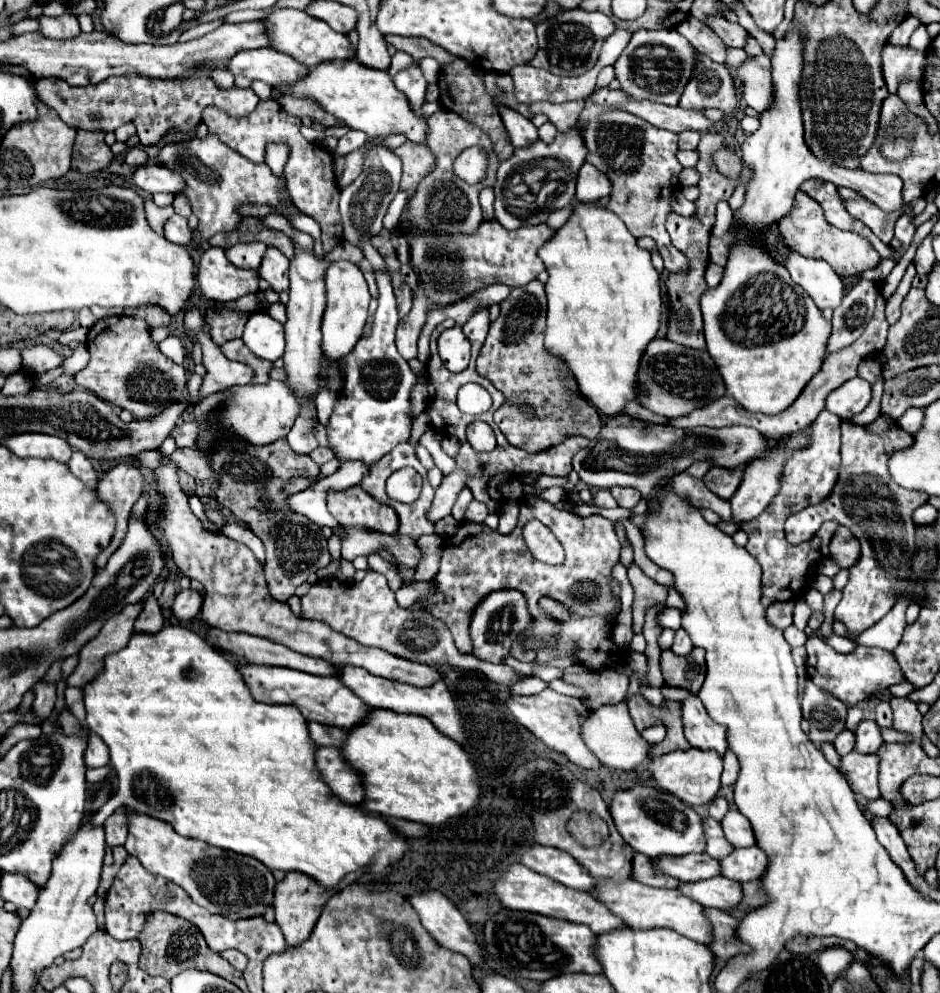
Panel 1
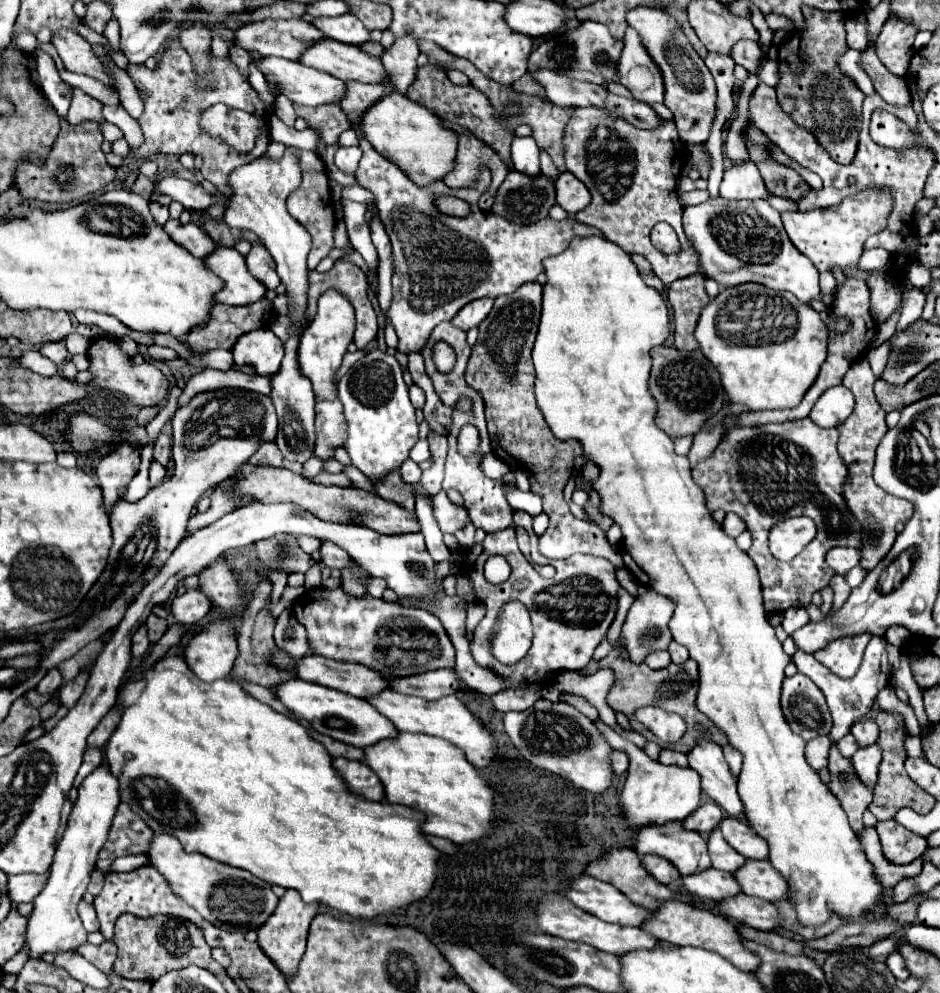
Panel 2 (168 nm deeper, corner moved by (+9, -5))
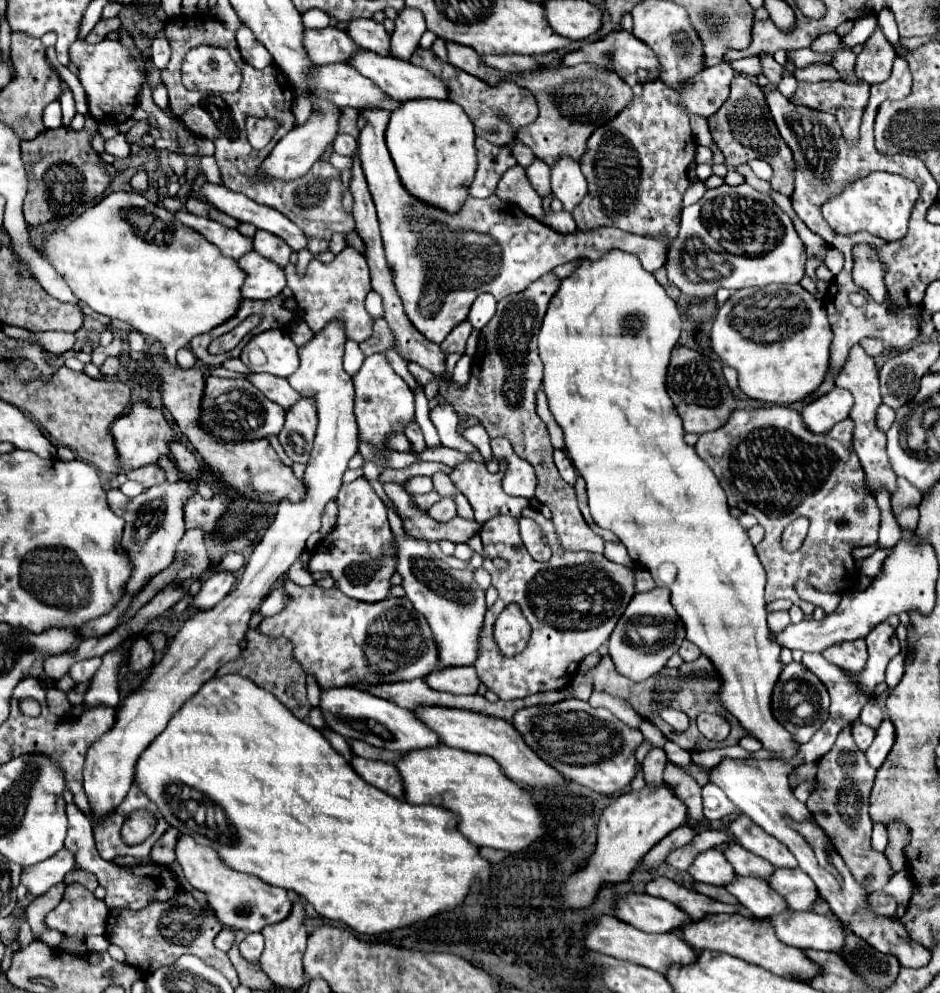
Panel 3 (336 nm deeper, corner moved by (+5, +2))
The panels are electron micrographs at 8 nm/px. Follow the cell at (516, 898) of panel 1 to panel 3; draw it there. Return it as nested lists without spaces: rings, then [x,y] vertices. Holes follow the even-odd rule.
[[[602,915],[592,923],[592,929],[588,929],[586,947],[592,951],[598,951],[602,955],[610,955],[614,959],[634,961],[636,965],[648,967],[648,969],[658,971],[662,975],[666,975],[666,969],[670,969],[670,965],[674,965],[674,963],[692,965],[694,961],[698,961],[698,953],[684,939],[680,939],[676,933],[650,935],[650,933],[638,931],[636,927],[624,923],[616,917],[608,917],[608,915]]]

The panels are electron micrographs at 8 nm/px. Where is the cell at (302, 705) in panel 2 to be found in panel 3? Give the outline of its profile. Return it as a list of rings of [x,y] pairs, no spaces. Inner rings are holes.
[[[328,689],[322,691],[320,699],[320,711],[324,713],[326,725],[332,727],[332,731],[340,733],[346,739],[360,739],[380,749],[410,753],[414,749],[430,749],[438,747],[442,741],[440,737],[428,729],[414,711],[402,709],[398,705],[390,705],[390,701],[382,701],[380,697],[374,697],[372,693],[364,693],[360,689]]]

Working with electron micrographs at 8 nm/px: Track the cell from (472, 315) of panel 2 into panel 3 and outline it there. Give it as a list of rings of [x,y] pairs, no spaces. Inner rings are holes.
[[[482,295],[482,297],[478,297],[478,301],[474,301],[468,321],[472,323],[474,329],[480,331],[494,317],[494,313],[496,313],[496,299],[490,295]]]

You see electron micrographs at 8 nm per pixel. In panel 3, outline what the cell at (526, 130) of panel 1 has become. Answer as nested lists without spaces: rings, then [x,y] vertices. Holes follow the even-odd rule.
[[[536,159],[528,169],[526,169],[526,175],[528,175],[528,181],[530,185],[534,187],[534,191],[544,199],[550,195],[550,167]]]

